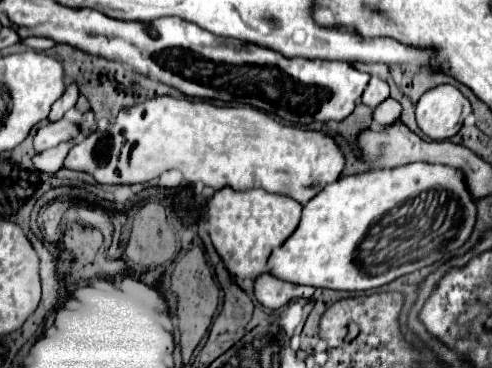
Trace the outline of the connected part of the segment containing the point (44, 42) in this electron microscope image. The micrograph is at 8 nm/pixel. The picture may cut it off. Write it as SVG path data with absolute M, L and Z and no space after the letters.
M29 37L29 39L25 39L23 43L25 43L29 49L35 49L35 51L47 51L47 49L51 49L51 47L57 45L57 41L49 39L49 37Z

